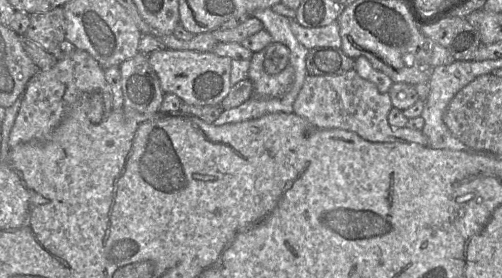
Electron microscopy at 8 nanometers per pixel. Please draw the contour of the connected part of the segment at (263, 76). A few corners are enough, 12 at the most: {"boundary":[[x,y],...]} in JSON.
{"boundary":[[265,49],[253,52],[248,79],[254,98],[280,98],[294,82],[288,64],[276,75],[263,68]]}

